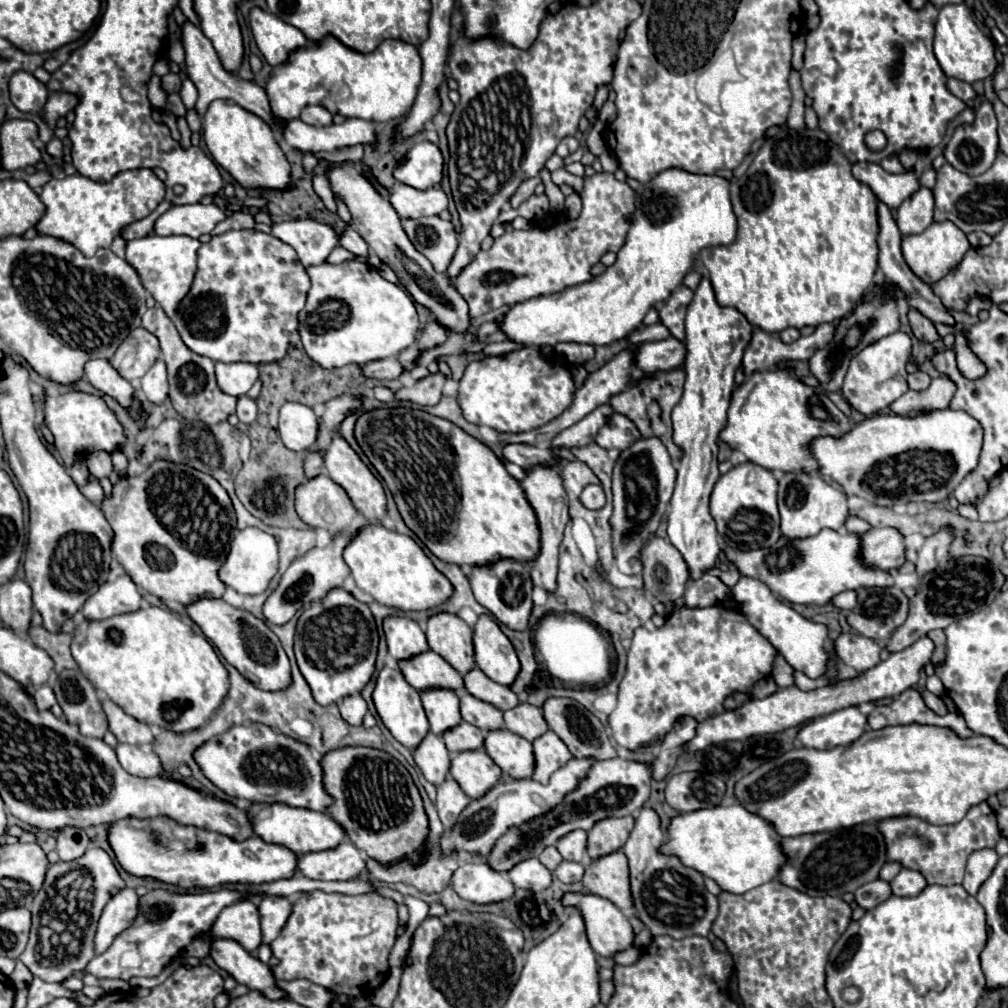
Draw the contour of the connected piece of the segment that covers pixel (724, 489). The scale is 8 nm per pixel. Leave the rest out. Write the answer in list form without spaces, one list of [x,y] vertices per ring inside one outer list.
[[[744,462],[728,470],[718,478],[712,496],[710,512],[716,520],[722,540],[734,548],[768,548],[780,538],[780,516],[778,516],[778,482],[774,474],[754,462]]]

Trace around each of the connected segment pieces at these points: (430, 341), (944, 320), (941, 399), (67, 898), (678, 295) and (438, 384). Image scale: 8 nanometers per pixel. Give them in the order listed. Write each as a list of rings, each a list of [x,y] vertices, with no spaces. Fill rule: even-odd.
[[[432,320],[430,324],[424,326],[424,332],[422,332],[420,340],[418,340],[418,346],[420,346],[420,348],[432,348],[432,346],[444,344],[444,342],[446,342],[446,332],[444,332],[444,328],[440,328],[440,324],[436,324],[436,322]]]
[[[878,202],[878,222],[880,222],[880,234],[878,234],[878,246],[880,246],[880,256],[878,256],[878,268],[884,272],[886,280],[890,280],[892,284],[896,284],[896,288],[900,288],[900,292],[904,292],[908,304],[916,310],[920,310],[926,318],[930,318],[932,322],[940,322],[940,324],[946,324],[946,326],[956,326],[956,320],[952,316],[952,312],[942,304],[940,296],[936,296],[932,292],[932,288],[922,282],[906,264],[904,256],[902,256],[902,250],[900,250],[900,244],[902,244],[902,236],[900,236],[900,230],[896,228],[896,222],[892,218],[892,210]]]
[[[938,376],[930,382],[926,390],[908,390],[900,400],[896,400],[890,408],[892,412],[906,416],[910,412],[920,412],[920,410],[936,410],[936,408],[946,408],[956,394],[956,384],[946,376]]]
[[[88,848],[80,860],[52,864],[46,874],[44,886],[32,902],[30,942],[26,950],[20,954],[20,960],[28,966],[28,970],[34,976],[46,982],[62,982],[68,976],[84,972],[88,962],[94,958],[94,936],[100,914],[108,900],[124,886],[126,884],[114,868],[110,856],[100,848]],[[68,872],[86,872],[92,878],[92,884],[74,882],[70,890],[60,890],[62,902],[58,902],[58,880]]]
[[[686,286],[676,288],[676,292],[672,292],[672,296],[660,306],[658,314],[660,314],[660,322],[670,330],[670,334],[684,342],[686,332],[684,332],[684,316],[686,316],[686,306],[692,300],[692,290]]]
[[[442,372],[428,374],[426,378],[416,380],[412,386],[400,388],[396,392],[396,396],[402,398],[402,400],[410,400],[410,402],[422,404],[422,406],[432,406],[432,404],[438,404],[438,400],[442,398],[444,382],[446,382],[446,376]]]

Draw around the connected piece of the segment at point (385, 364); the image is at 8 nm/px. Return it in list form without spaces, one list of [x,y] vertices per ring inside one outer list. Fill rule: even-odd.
[[[386,358],[386,360],[374,360],[374,362],[368,362],[364,366],[364,374],[368,378],[374,378],[374,380],[398,380],[402,374],[406,374],[406,366],[400,364],[396,358]]]

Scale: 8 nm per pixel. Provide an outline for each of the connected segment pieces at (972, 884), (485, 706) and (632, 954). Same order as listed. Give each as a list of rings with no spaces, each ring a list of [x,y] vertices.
[[[992,848],[976,850],[976,852],[972,852],[968,856],[966,876],[964,876],[964,884],[962,884],[968,894],[976,896],[978,888],[982,886],[982,882],[992,874],[996,862],[998,862],[998,854]]]
[[[460,692],[460,712],[466,722],[474,724],[482,732],[498,730],[504,726],[502,712],[496,706],[492,706],[484,700],[478,700],[476,696],[472,696],[468,692]]]
[[[630,946],[630,948],[614,954],[614,962],[616,964],[634,964],[638,960],[638,956],[640,956],[640,950],[634,948],[634,946]]]

